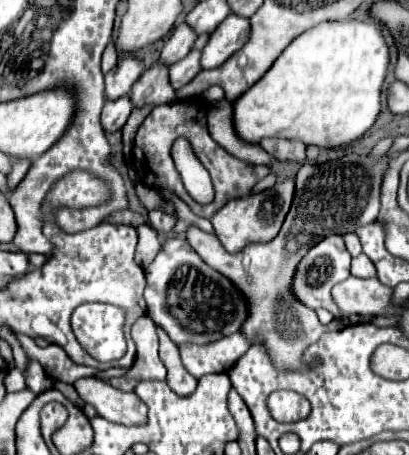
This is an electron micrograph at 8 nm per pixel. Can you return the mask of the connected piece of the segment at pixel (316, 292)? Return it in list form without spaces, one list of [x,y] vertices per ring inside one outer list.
[[[331,235],[331,237],[325,237],[321,243],[317,243],[305,257],[303,261],[299,261],[299,269],[295,271],[295,277],[293,277],[293,285],[291,285],[291,293],[295,295],[295,299],[299,299],[303,305],[307,305],[309,309],[327,309],[335,315],[335,319],[339,319],[339,309],[337,305],[333,303],[331,299],[331,287],[335,283],[341,283],[345,281],[351,273],[349,273],[349,265],[351,265],[351,255],[349,251],[345,249],[343,245],[343,239],[341,235]]]

